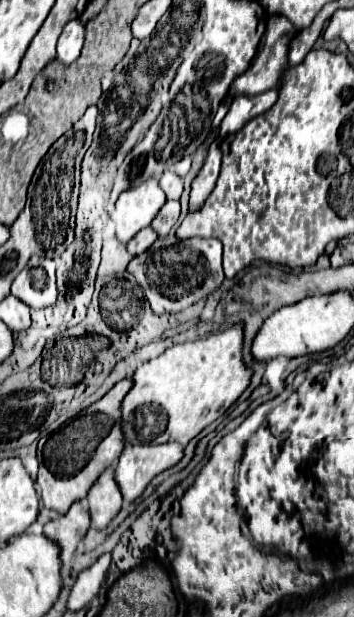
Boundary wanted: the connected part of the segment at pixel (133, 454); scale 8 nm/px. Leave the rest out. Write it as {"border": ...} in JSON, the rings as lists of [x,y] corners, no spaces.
{"border":[[[127,443],[117,469],[115,479],[123,493],[125,503],[133,503],[151,479],[165,469],[177,465],[183,459],[183,447],[179,443],[163,443],[163,445],[131,445]]]}

